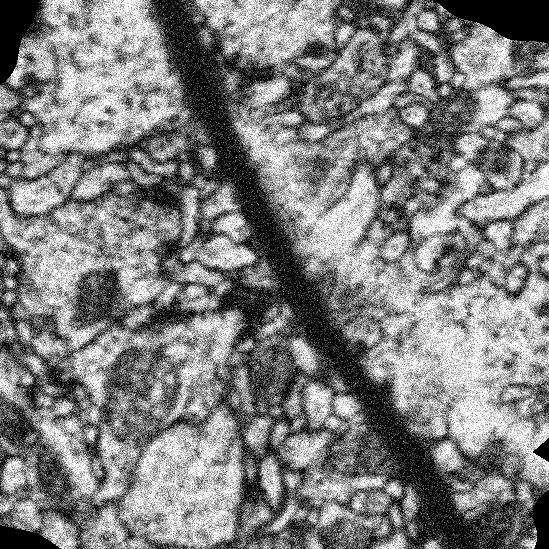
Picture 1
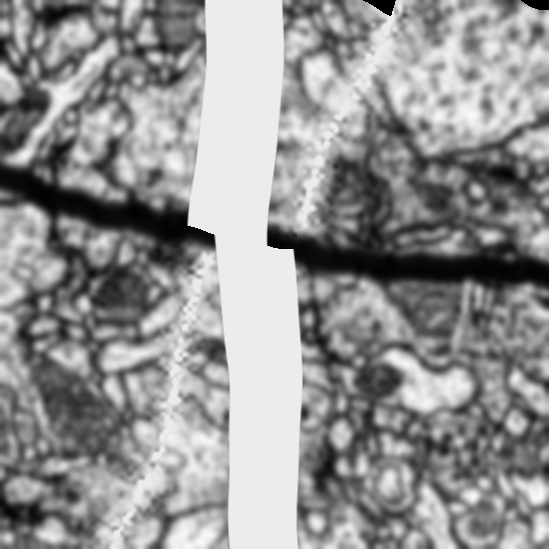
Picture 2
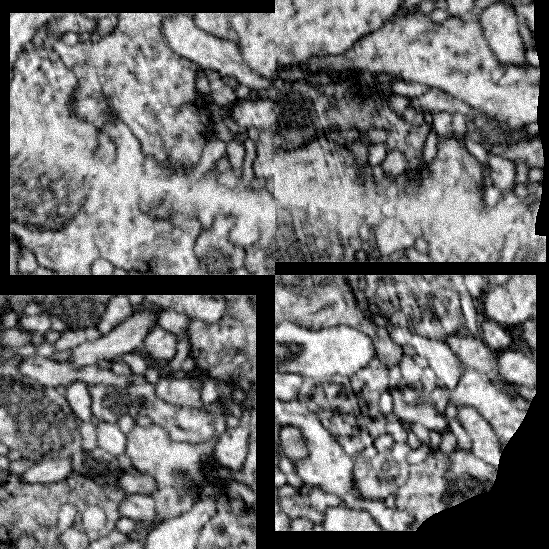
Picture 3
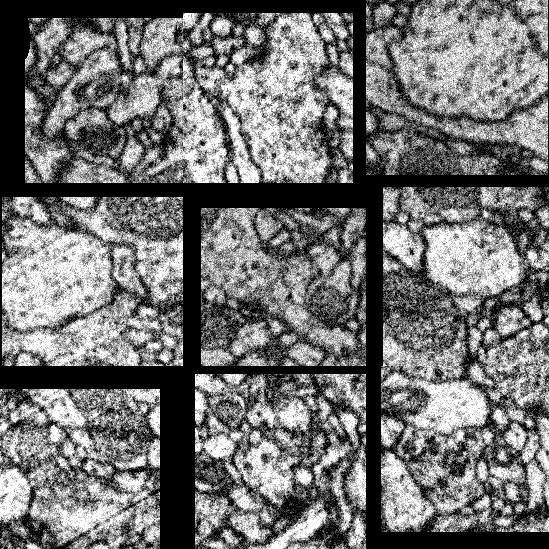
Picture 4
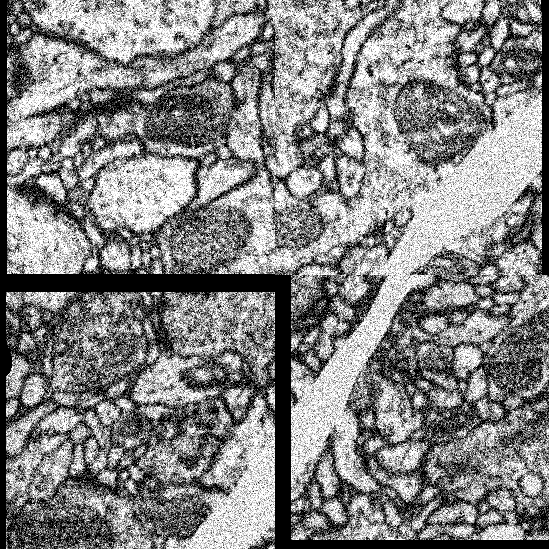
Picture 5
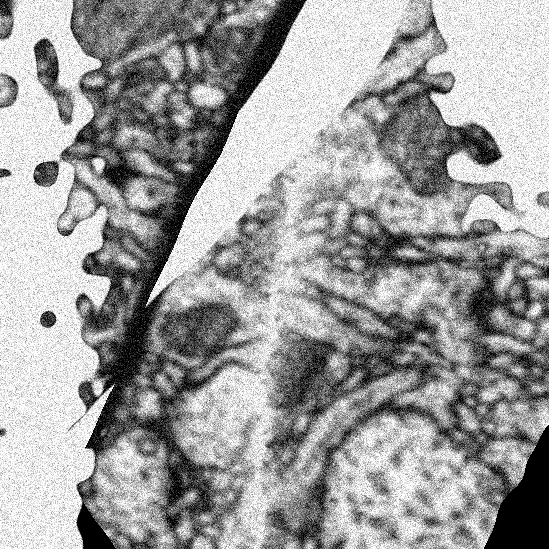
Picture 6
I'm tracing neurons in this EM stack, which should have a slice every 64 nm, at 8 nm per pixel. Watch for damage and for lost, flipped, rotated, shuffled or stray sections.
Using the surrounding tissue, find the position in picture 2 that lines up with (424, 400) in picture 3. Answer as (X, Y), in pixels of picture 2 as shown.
(525, 459)

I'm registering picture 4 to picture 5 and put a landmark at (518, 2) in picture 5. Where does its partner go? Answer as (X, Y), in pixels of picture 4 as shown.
(108, 78)

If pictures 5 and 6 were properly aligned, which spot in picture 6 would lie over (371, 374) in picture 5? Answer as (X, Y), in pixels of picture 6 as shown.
(154, 166)

